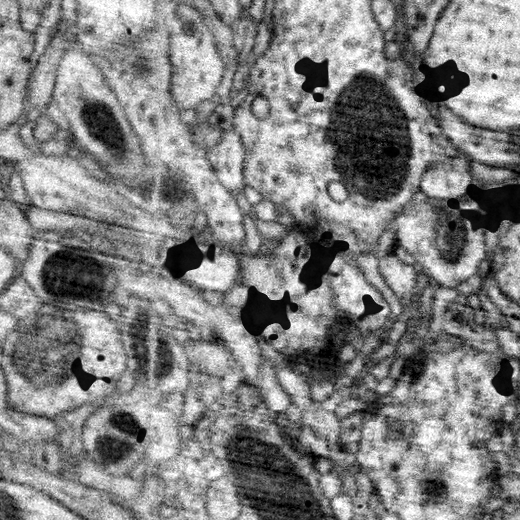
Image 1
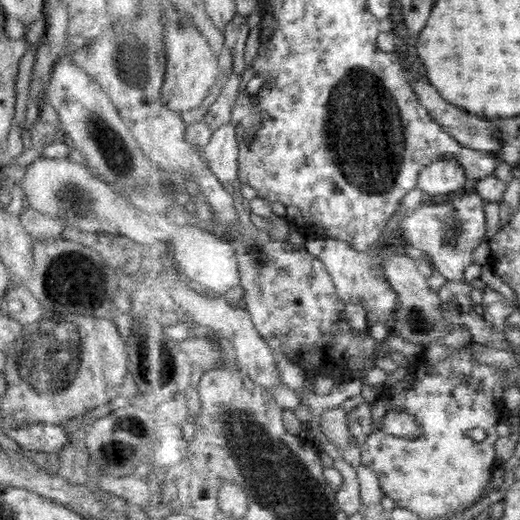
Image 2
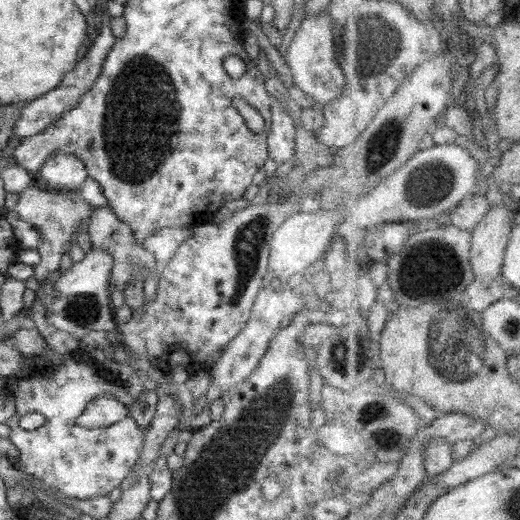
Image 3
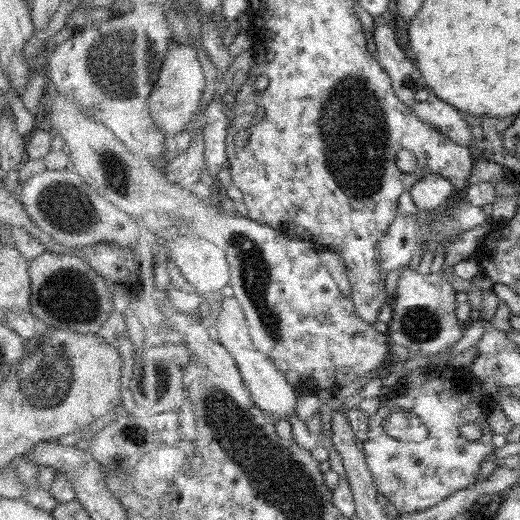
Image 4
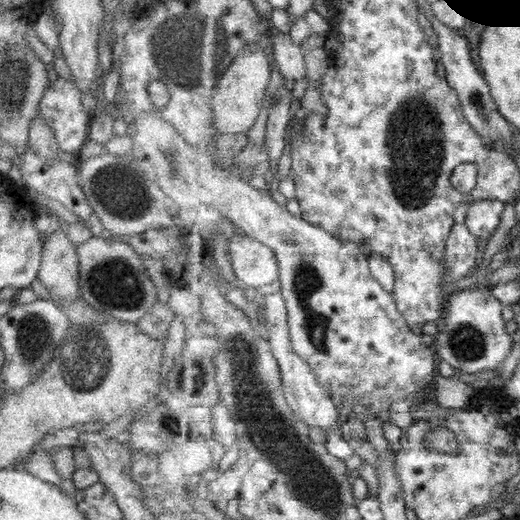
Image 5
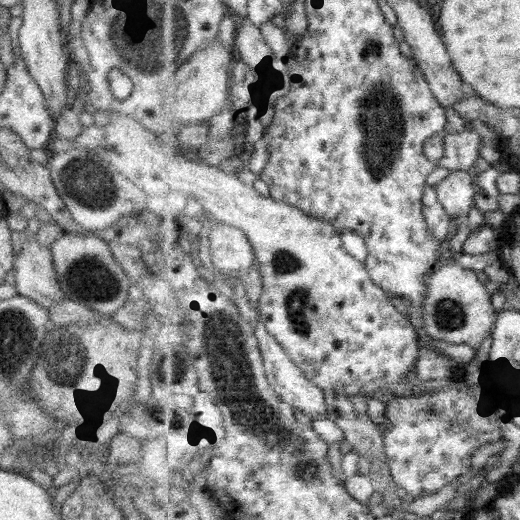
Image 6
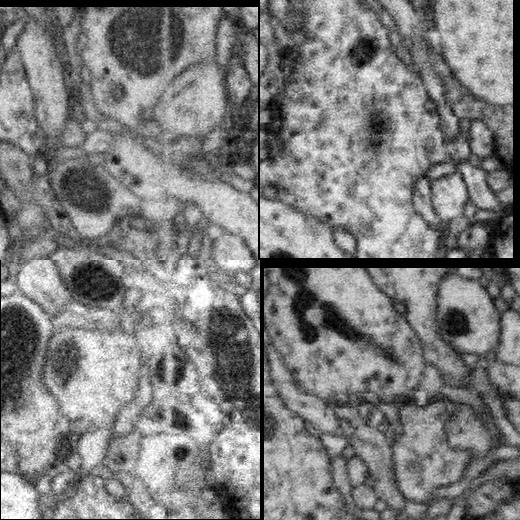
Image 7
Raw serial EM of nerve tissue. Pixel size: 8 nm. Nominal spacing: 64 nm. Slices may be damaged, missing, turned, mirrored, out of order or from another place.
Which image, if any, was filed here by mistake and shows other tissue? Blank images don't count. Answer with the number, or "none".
none

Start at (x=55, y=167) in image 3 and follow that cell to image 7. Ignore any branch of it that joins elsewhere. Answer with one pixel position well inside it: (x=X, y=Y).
(x=450, y=196)

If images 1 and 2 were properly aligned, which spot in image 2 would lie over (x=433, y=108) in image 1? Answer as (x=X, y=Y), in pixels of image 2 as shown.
(x=427, y=100)

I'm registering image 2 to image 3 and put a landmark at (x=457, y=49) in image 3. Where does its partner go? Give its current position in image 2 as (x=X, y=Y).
(x=47, y=64)

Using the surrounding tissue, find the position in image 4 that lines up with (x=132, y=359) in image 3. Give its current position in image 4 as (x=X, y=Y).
(x=369, y=374)

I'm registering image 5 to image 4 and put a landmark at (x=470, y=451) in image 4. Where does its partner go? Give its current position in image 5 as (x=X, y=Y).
(x=500, y=471)

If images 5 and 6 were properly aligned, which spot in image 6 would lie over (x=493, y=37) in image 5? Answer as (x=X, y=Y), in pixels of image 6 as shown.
(x=451, y=6)

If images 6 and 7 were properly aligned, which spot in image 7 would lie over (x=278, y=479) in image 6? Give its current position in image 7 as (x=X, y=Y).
(x=281, y=487)

